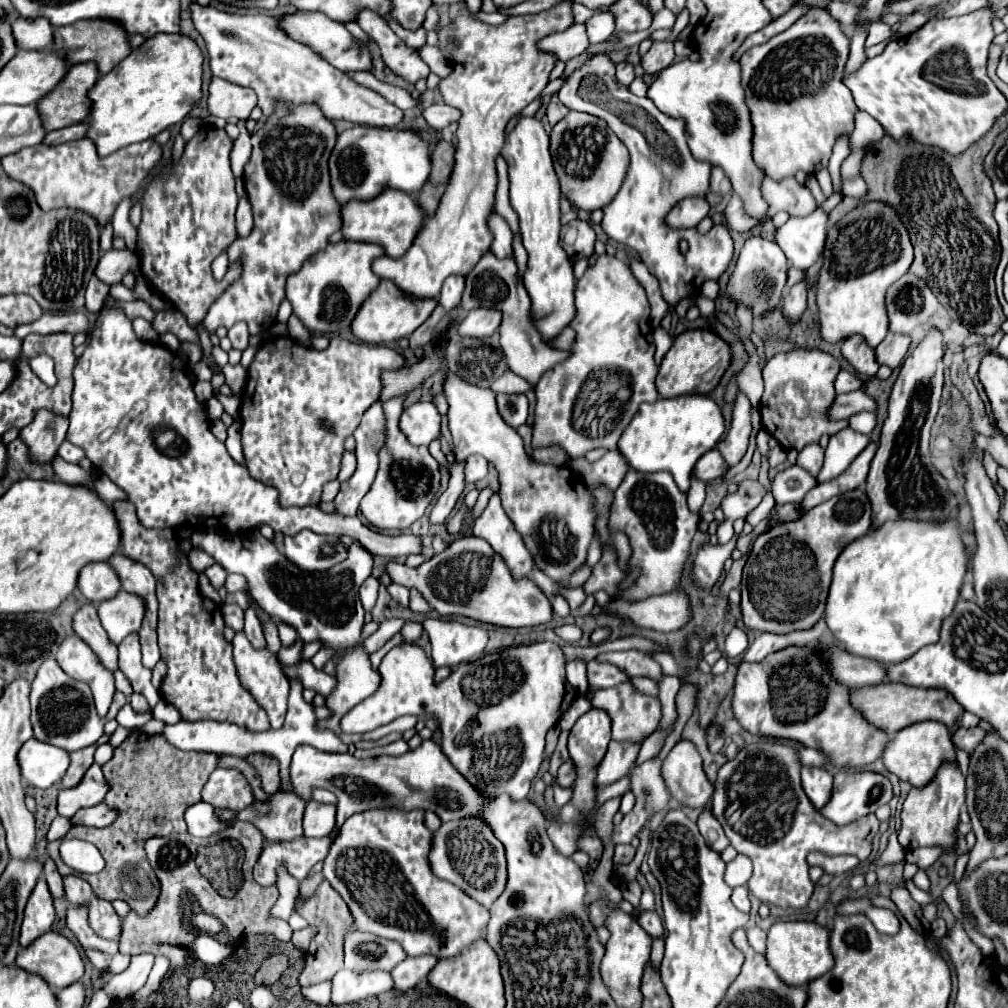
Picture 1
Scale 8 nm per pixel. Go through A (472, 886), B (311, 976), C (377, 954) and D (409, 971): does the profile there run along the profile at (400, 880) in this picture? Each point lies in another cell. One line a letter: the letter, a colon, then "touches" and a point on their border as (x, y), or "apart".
A: touches (448, 880)
B: touches (343, 900)
C: touches (387, 938)
D: touches (425, 954)

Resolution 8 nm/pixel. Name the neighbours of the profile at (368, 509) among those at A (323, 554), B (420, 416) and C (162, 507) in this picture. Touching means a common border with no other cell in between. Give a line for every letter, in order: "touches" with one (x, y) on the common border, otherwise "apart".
A: apart
B: touches (405, 435)
C: touches (377, 529)

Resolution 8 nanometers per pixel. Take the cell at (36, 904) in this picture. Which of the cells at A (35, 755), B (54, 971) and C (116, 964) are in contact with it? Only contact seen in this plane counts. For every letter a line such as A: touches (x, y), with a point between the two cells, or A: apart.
A: apart
B: touches (36, 938)
C: apart

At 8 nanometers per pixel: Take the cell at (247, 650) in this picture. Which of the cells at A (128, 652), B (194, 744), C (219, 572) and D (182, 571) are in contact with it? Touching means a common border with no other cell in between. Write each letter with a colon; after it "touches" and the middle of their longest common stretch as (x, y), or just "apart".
A: apart
B: touches (286, 708)
C: apart
D: touches (245, 689)

